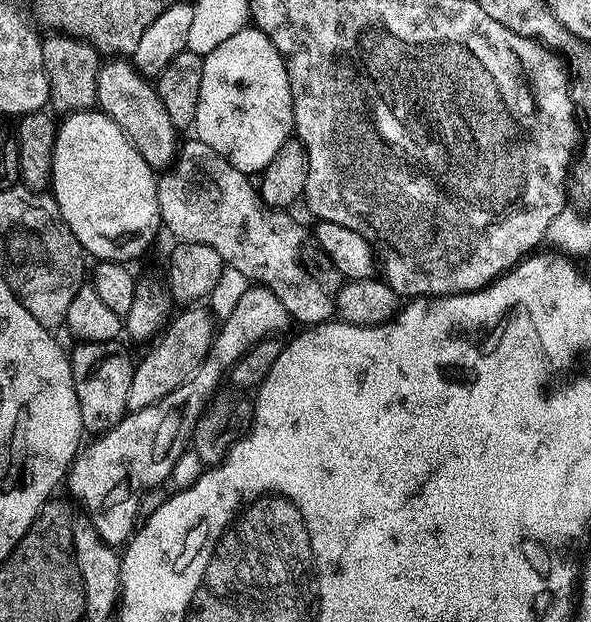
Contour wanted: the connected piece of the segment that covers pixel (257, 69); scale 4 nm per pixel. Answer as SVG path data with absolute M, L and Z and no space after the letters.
M241 28L202 57L200 102L196 102L192 132L236 170L247 174L262 173L276 150L291 137L294 111L286 62L260 29Z

